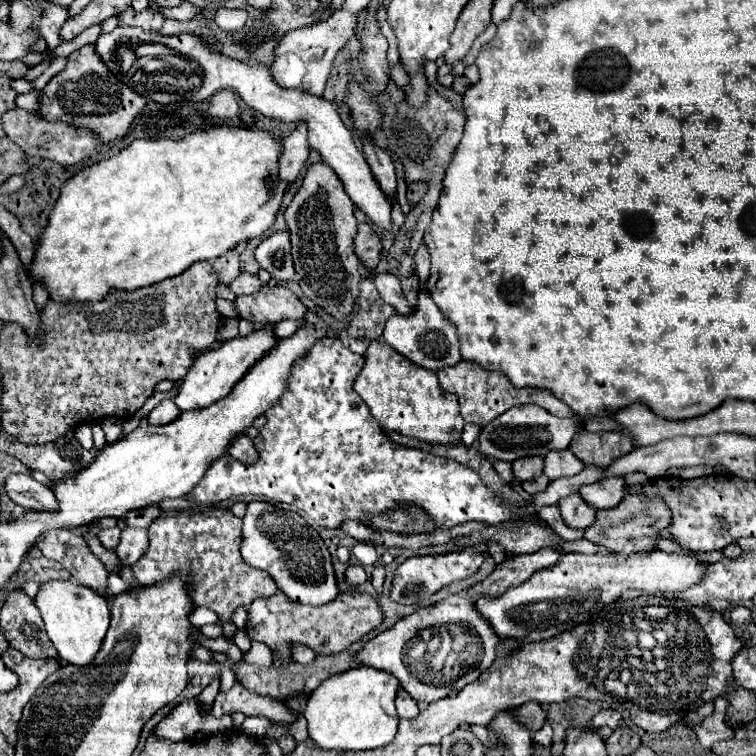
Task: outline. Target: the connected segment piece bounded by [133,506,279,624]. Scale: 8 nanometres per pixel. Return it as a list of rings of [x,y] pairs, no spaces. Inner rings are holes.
[[[223,506],[165,512],[149,526],[149,548],[133,566],[135,578],[139,584],[155,584],[167,580],[175,570],[191,582],[193,604],[211,608],[221,624],[227,624],[237,608],[249,608],[253,600],[273,596],[279,590],[267,572],[243,562],[239,552],[241,526],[243,520]]]

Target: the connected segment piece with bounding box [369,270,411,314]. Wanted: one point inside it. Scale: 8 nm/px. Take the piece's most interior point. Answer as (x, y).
(388, 286)

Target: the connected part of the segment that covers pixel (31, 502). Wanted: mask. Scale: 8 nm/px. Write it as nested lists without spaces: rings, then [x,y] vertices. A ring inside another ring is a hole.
[[[11,474],[7,476],[7,480],[3,482],[7,496],[23,506],[25,510],[55,510],[57,508],[57,500],[53,496],[53,492],[43,486],[41,482],[33,480],[29,474]]]

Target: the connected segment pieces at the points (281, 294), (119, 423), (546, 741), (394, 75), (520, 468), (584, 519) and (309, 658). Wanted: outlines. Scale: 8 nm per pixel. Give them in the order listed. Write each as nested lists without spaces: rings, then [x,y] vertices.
[[[263,286],[259,292],[249,296],[237,296],[237,312],[241,318],[259,322],[281,322],[281,320],[301,320],[307,308],[301,300],[285,286]]]
[[[107,418],[101,422],[101,428],[107,436],[107,442],[115,442],[119,440],[119,436],[123,434],[123,420],[115,420],[115,418]]]
[[[545,722],[545,728],[541,728],[539,732],[533,732],[533,738],[535,738],[537,744],[551,746],[553,744],[553,728],[551,728],[551,722]]]
[[[397,62],[397,64],[389,66],[389,80],[391,80],[393,84],[397,84],[401,90],[405,90],[405,86],[407,86],[407,84],[409,84],[409,80],[411,80],[411,76],[405,72],[403,64],[401,64],[401,62]]]
[[[527,456],[513,462],[513,474],[517,480],[533,480],[543,474],[543,458],[541,456]]]
[[[579,494],[559,500],[559,510],[565,524],[571,528],[583,530],[595,522],[595,508],[591,508]]]
[[[293,643],[291,648],[292,659],[301,664],[311,664],[316,654],[308,647]]]

